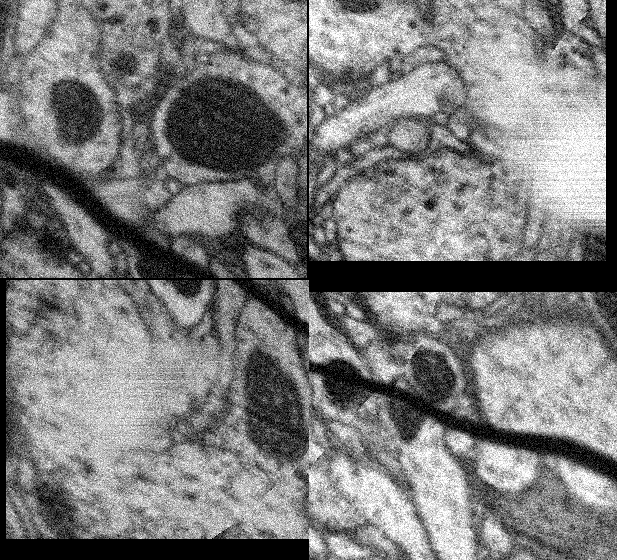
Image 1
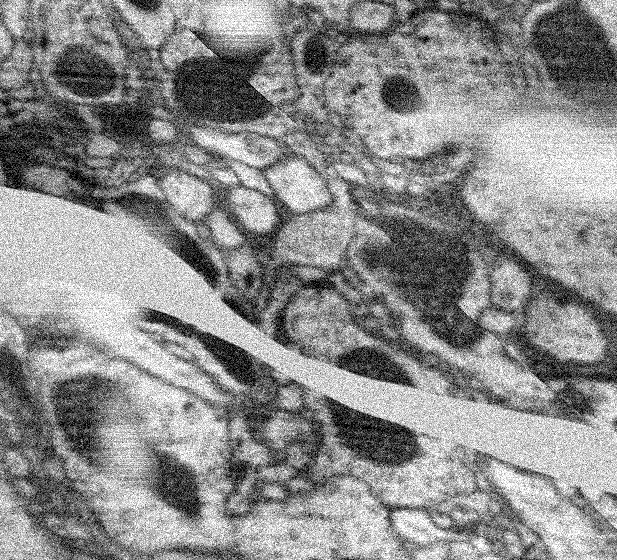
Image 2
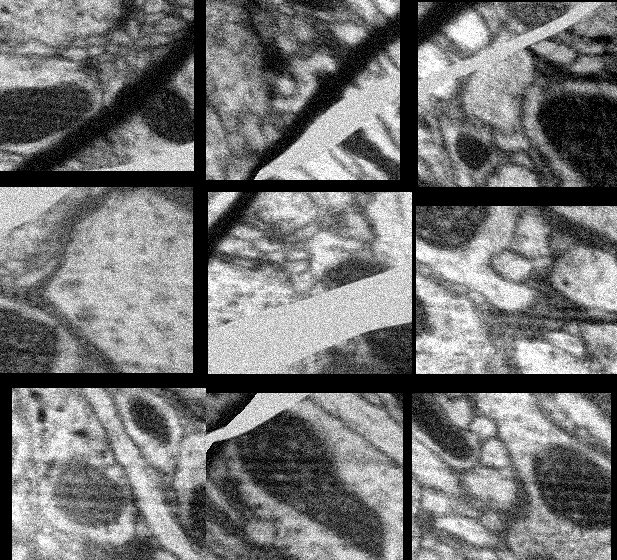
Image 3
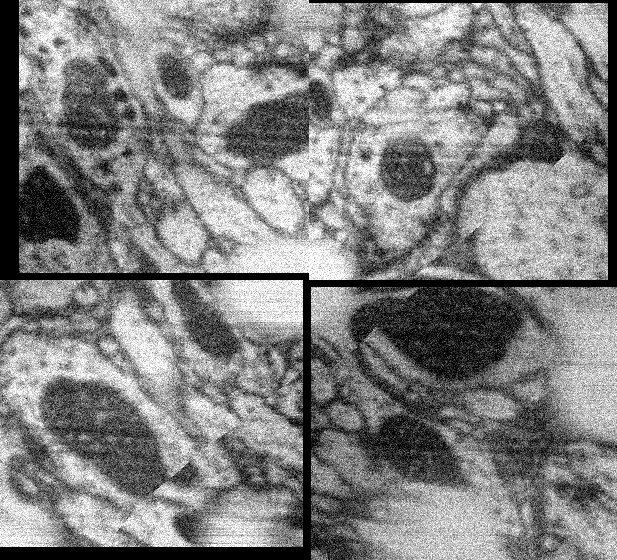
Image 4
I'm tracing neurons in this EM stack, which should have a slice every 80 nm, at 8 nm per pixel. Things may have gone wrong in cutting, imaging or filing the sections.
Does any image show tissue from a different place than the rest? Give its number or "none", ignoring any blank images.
none

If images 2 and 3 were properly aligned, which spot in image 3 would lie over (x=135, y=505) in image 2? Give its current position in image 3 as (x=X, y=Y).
(x=321, y=543)

